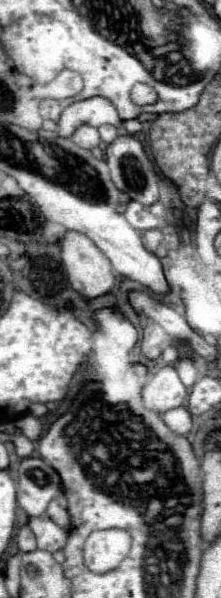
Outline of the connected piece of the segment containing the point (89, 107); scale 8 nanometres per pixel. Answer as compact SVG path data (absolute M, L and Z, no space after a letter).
M87 98L81 102L73 102L67 106L61 114L59 120L59 136L69 138L79 126L89 124L89 126L103 126L111 124L115 128L123 126L123 120L119 118L113 102L107 102L107 98Z

